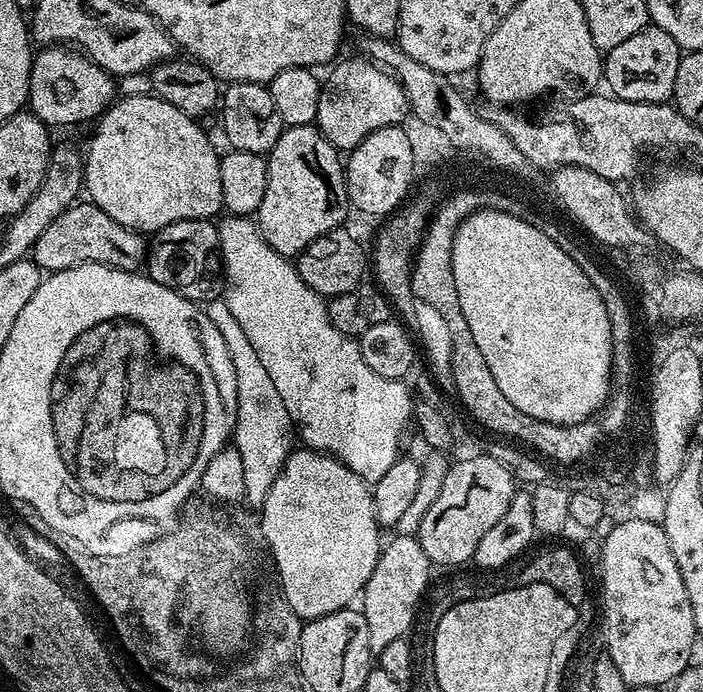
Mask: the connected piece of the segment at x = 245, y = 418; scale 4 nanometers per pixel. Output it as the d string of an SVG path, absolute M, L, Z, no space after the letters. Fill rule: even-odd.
M222 298L207 301L202 311L214 326L218 326L218 334L222 334L222 342L226 342L226 350L230 350L230 362L234 362L236 389L238 390L238 406L236 407L236 426L234 429L234 447L242 454L242 475L246 477L245 497L250 501L263 502L266 494L270 494L270 486L274 486L274 478L282 470L286 458L294 450L294 429L292 419L278 395L278 389L266 374L266 366L262 366L258 354L250 338L246 338L246 330L238 323L238 318L230 314L230 306Z

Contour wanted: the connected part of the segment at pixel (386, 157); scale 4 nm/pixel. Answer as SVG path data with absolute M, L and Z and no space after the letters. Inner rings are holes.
M400 126L379 128L371 132L356 148L347 153L344 164L344 185L348 191L349 205L358 210L366 210L381 218L387 218L408 199L410 189L414 184L412 171L414 170L413 151L410 150L410 141L405 129Z

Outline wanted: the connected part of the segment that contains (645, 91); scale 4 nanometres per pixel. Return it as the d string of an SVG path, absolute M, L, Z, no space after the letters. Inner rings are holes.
M649 26L638 30L614 46L602 60L602 80L607 91L618 100L629 100L635 104L663 104L672 100L674 78L678 75L678 62L682 50L666 30Z

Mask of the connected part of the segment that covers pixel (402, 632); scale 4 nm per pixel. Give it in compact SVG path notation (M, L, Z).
M397 534L392 538L389 544L387 541L381 547L374 574L370 574L362 593L362 611L366 626L370 626L370 646L376 654L386 650L386 645L394 642L394 638L405 638L411 633L416 613L420 611L430 587L430 561L426 558L426 550L422 550L419 539L416 536Z

